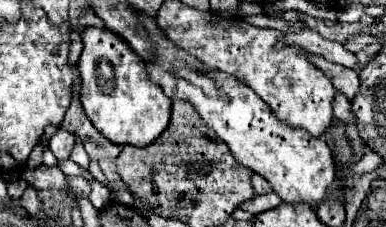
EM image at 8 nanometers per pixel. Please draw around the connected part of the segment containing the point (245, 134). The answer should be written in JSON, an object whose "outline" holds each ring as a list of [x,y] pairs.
{"outline":[[[148,17],[144,25],[148,27],[152,41],[158,43],[158,59],[152,67],[148,67],[150,79],[156,81],[170,99],[190,101],[200,113],[200,117],[206,121],[206,125],[210,125],[216,131],[216,135],[230,147],[236,161],[242,165],[248,165],[254,173],[262,175],[272,185],[274,193],[280,195],[286,203],[290,205],[308,203],[310,207],[320,205],[326,197],[328,187],[336,179],[336,165],[332,159],[332,149],[328,147],[324,137],[310,137],[308,131],[280,121],[272,113],[272,109],[268,109],[268,105],[260,101],[260,97],[248,85],[242,85],[240,81],[236,81],[232,75],[224,71],[214,73],[220,89],[224,91],[224,97],[220,99],[206,97],[192,83],[172,75],[172,69],[176,61],[184,61],[188,67],[200,69],[200,71],[206,71],[208,67],[204,67],[196,57],[188,55],[186,51],[176,49],[172,41],[166,41],[164,35],[160,35],[160,29],[152,17]]]}

